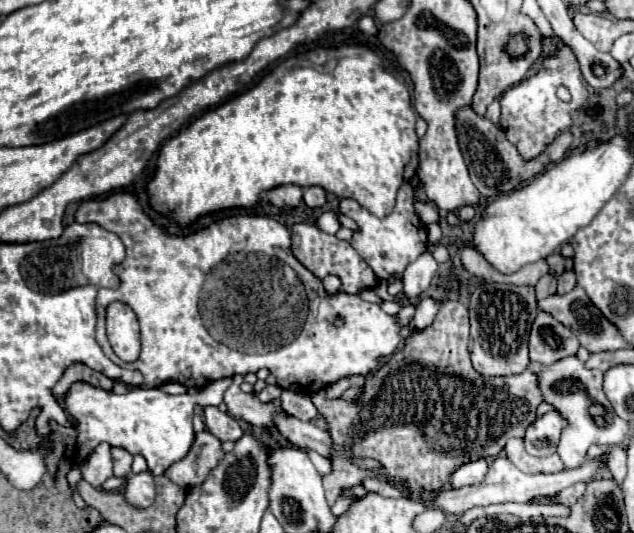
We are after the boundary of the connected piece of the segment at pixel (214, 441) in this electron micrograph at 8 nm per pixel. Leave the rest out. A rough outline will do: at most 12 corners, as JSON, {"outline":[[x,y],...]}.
{"outline":[[195,435],[189,453],[165,469],[183,489],[201,485],[221,459],[221,441]]}

